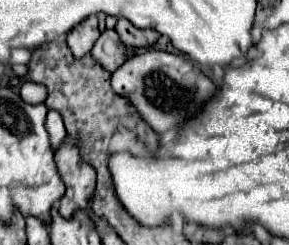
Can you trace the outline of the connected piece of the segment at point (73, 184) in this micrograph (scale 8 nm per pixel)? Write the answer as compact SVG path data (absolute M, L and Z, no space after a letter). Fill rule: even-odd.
M69 137L55 153L55 165L61 175L61 181L67 187L65 197L59 203L59 213L69 219L75 211L89 209L95 191L95 171L79 157L77 143Z

